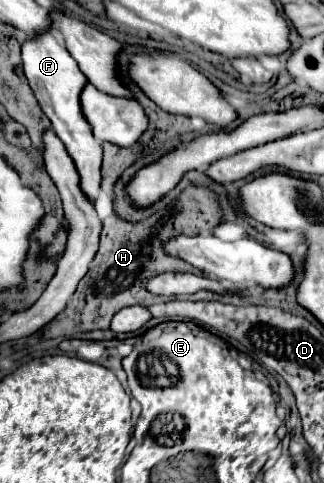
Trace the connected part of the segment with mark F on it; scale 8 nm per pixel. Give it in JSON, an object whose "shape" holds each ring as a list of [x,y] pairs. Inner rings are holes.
{"shape":[[[51,30],[35,34],[31,40],[27,40],[21,46],[21,56],[23,56],[23,68],[25,68],[25,76],[29,80],[29,86],[33,88],[45,116],[51,120],[55,134],[61,138],[69,156],[75,162],[75,168],[81,178],[83,194],[91,202],[95,202],[97,194],[99,194],[99,184],[101,184],[103,148],[93,138],[89,122],[85,122],[85,116],[81,114],[81,106],[79,106],[79,94],[81,94],[87,78],[81,74],[77,62],[71,58],[67,48],[55,38],[55,34]]]}

